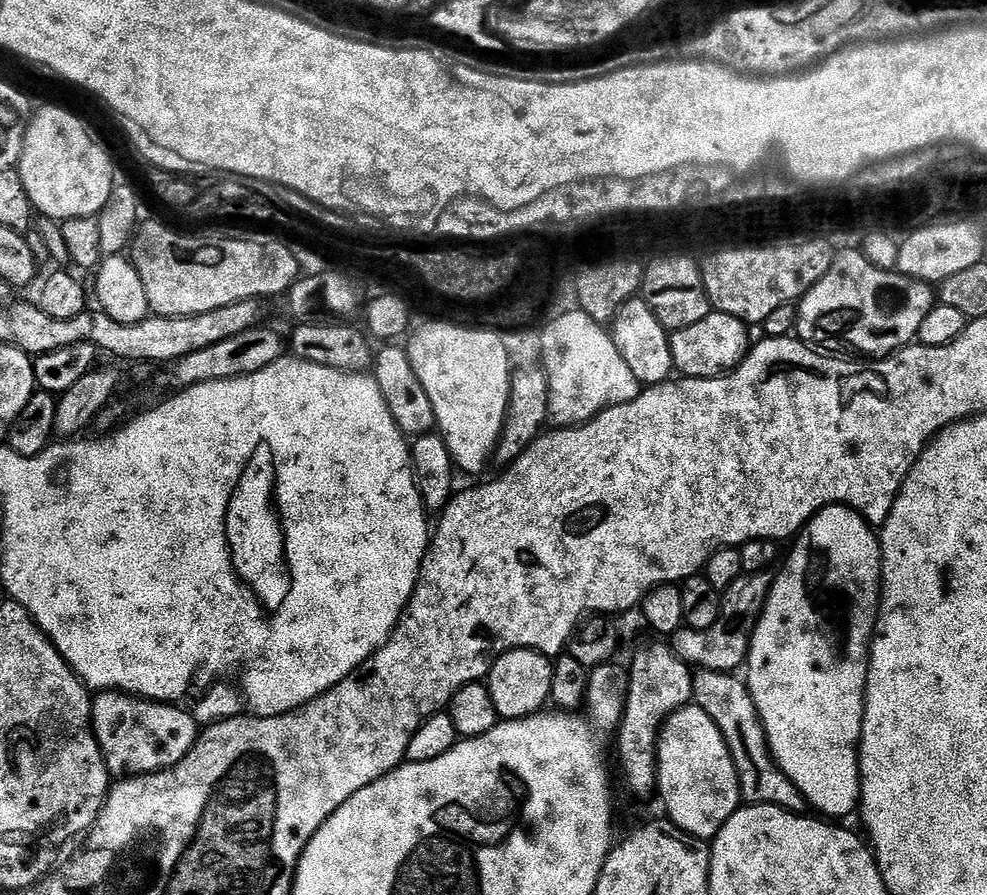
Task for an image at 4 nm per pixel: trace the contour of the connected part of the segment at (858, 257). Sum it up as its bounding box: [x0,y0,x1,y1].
[794,251,933,358]

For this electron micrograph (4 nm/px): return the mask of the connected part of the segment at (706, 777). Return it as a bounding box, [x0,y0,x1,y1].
[656,706,741,842]

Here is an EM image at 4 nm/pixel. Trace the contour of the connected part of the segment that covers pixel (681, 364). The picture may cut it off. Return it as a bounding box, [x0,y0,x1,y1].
[671,311,750,380]

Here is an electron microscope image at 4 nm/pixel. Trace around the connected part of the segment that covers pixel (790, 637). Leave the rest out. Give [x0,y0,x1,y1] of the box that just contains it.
[746,504,882,818]

